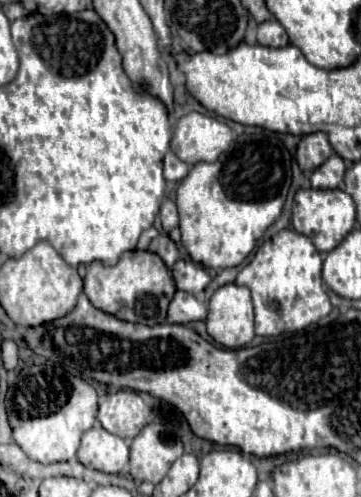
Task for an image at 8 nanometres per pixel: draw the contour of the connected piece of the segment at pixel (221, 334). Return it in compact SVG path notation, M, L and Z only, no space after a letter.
M225 284L211 296L207 332L225 348L245 348L253 340L253 304L247 288Z

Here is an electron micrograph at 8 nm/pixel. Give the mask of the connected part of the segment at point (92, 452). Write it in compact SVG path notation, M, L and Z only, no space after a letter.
M95 424L81 438L77 458L87 468L107 474L121 474L129 464L129 444L127 440L107 432L101 424Z

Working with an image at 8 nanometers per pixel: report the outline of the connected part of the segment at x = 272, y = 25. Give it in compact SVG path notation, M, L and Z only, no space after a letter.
M267 20L265 24L259 26L257 30L257 42L261 46L271 46L271 48L281 48L289 44L289 38L283 30L283 26L277 20Z

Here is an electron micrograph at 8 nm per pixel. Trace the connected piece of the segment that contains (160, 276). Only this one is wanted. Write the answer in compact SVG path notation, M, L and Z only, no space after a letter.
M131 250L121 256L121 260L107 268L101 262L91 262L87 266L85 280L85 294L89 296L89 302L125 322L135 324L165 324L167 322L167 308L173 300L177 288L173 284L173 276L163 264L163 260L153 252L143 250Z

